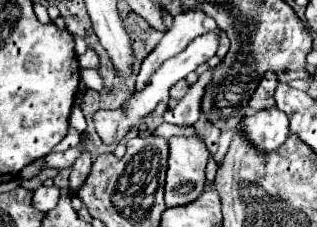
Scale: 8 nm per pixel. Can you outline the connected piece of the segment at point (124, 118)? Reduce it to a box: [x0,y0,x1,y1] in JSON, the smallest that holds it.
[92,29,218,145]

